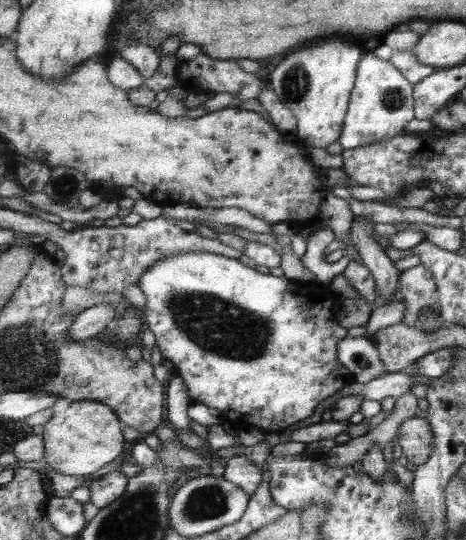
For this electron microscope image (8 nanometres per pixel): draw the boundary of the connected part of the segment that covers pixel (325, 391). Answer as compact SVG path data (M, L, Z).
M182 252L164 258L142 274L138 284L145 291L148 298L145 320L148 327L156 336L156 344L166 360L175 364L176 371L184 378L188 386L189 396L193 402L207 404L209 408L217 408L237 430L256 428L264 433L280 433L289 426L297 424L313 416L315 408L335 394L343 386L343 366L337 364L335 358L335 344L347 336L347 327L339 326L336 319L336 309L342 299L335 296L331 290L315 282L294 282L287 277L263 274L243 264L240 259L230 258L213 252Z

